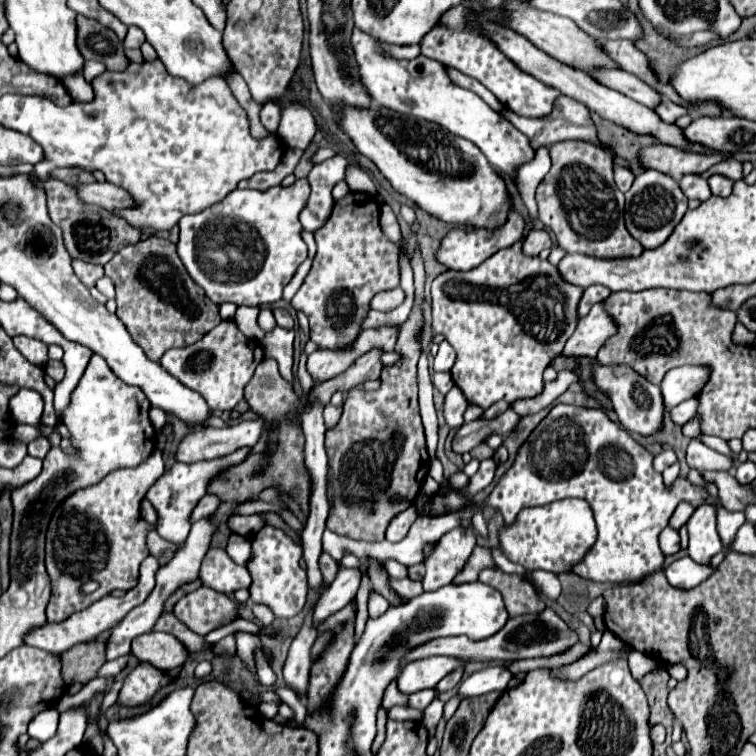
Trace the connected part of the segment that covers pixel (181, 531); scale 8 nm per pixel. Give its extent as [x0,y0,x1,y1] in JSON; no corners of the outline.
[146,448,250,544]

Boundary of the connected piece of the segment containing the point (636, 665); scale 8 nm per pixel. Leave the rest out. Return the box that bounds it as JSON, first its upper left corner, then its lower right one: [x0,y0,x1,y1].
[627,650,660,680]

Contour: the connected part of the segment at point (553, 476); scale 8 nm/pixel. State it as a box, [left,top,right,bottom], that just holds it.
[486,404,746,582]

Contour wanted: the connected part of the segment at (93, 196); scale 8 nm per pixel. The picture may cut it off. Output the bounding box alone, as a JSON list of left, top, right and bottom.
[76,182,134,212]

